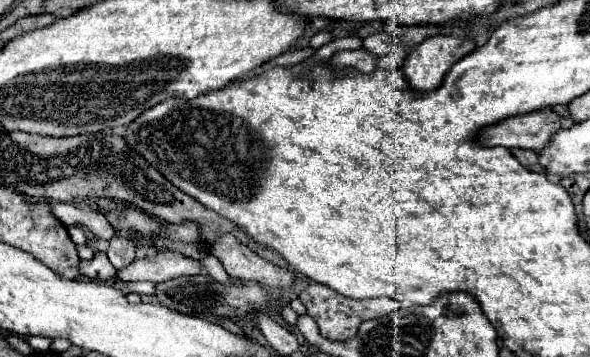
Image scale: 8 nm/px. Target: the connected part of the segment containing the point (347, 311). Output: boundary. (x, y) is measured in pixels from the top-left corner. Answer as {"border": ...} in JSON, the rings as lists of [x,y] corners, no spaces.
{"border":[[[310,283],[302,293],[300,293],[300,299],[306,307],[306,313],[318,323],[318,329],[320,329],[320,335],[330,339],[330,341],[344,341],[344,339],[350,339],[356,335],[358,327],[362,321],[366,319],[378,319],[382,315],[388,315],[392,313],[398,303],[392,299],[392,297],[376,297],[376,299],[350,299],[350,297],[344,297],[340,293],[336,293],[334,289],[322,285],[322,283]]]}

